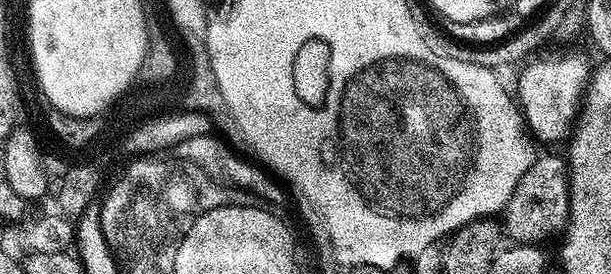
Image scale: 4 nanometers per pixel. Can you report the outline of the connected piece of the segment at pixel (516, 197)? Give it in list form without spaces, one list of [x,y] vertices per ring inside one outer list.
[[[554,154],[539,155],[519,178],[515,190],[502,214],[505,235],[517,245],[537,245],[542,240],[556,234],[566,227],[569,216],[569,182],[567,159]]]

